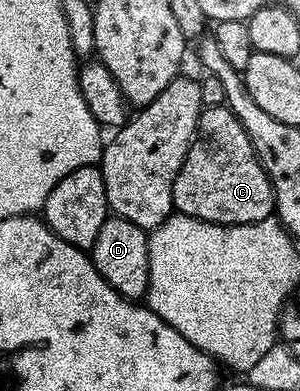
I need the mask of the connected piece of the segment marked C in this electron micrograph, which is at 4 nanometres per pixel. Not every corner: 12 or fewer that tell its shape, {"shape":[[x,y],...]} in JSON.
{"shape":[[227,105],[202,109],[173,208],[220,226],[274,213],[272,184]]}

